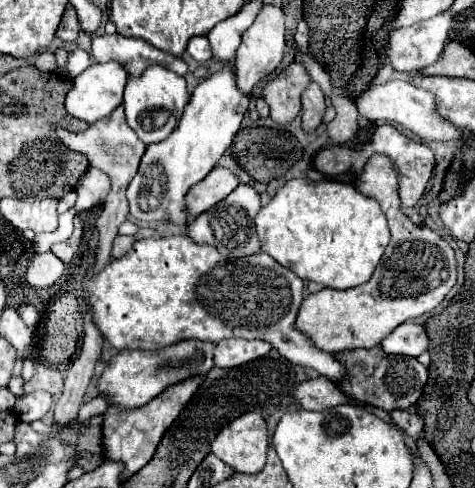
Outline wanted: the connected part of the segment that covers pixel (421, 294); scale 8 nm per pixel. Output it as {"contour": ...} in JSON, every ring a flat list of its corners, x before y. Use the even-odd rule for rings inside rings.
{"contour":[[373,155,365,165,361,179,355,187,377,199,387,215,391,241,373,273,373,277,355,289,321,289,309,295,297,313,297,331,301,331,313,345,327,353,339,353,345,349,371,349,381,343,397,325,421,317,437,307,451,291,457,279,455,253,447,241,427,227,417,227,399,209,397,173,393,161,385,155]]}

